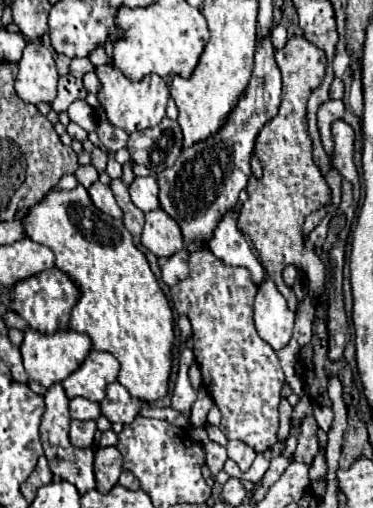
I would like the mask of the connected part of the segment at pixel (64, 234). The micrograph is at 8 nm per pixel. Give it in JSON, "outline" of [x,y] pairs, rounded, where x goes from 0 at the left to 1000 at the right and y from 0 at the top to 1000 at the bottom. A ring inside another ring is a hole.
{"outline":[[[212,362],[196,374],[131,374],[105,398],[78,406],[56,421],[67,465],[88,476],[121,480],[147,500],[147,524],[180,539],[212,567],[212,591],[190,610],[185,646],[201,654],[233,654],[249,685],[303,697],[324,717],[319,752],[351,772],[357,783],[410,791],[448,776],[448,752],[458,732],[458,685],[464,685],[464,614],[442,579],[432,575],[421,547],[410,543],[389,500],[357,480],[351,461],[324,433],[276,421],[244,398],[233,374]]]}

